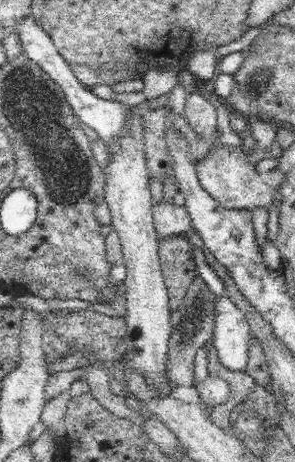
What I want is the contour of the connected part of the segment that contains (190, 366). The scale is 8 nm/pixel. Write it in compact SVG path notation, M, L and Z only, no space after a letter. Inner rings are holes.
M198 274L186 290L186 296L181 305L175 311L171 311L172 332L168 342L168 360L166 360L170 390L178 386L184 386L184 388L193 386L194 357L198 349L212 339L212 332L214 332L214 318L216 318L216 301L214 300L216 295Z

